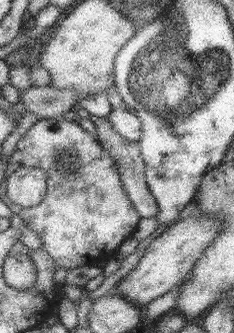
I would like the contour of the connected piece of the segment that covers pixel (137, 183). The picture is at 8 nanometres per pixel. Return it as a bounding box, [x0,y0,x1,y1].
[89,114,159,218]

